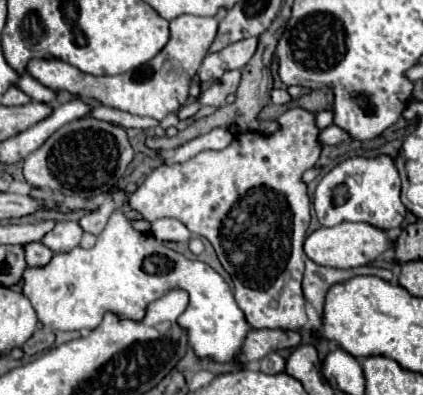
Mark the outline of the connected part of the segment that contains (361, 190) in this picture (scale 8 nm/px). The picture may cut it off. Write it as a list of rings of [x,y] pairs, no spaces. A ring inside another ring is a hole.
[[[379,155],[375,159],[349,157],[341,161],[337,167],[333,167],[319,181],[313,195],[313,208],[323,227],[335,227],[343,221],[349,221],[369,223],[369,225],[389,231],[389,229],[399,227],[407,213],[405,205],[401,203],[399,193],[401,193],[399,171],[389,155]],[[337,183],[345,183],[349,187],[349,203],[345,203],[345,207],[333,207],[333,203],[329,203],[329,191]]]

